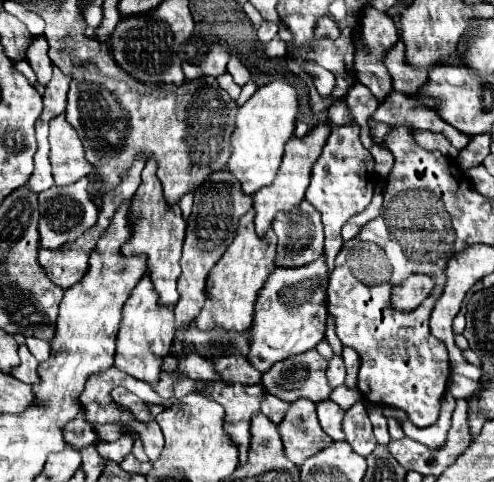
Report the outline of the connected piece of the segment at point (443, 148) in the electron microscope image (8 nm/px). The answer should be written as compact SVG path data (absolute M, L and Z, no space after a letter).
M417 130L415 132L415 140L417 144L426 150L439 150L443 155L455 158L459 151L451 146L451 142L443 136L443 134L435 134L435 132L425 132L425 130Z

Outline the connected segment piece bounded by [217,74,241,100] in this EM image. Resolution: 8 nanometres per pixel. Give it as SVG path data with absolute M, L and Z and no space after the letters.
M223 74L223 76L219 76L217 78L217 82L219 82L219 86L233 98L233 100L237 100L239 98L239 92L241 92L241 88L233 82L233 78L231 78L231 74Z

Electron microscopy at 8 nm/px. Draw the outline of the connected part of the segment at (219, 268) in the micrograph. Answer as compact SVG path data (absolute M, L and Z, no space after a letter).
M253 208L239 218L235 240L231 242L227 252L221 256L221 260L213 266L213 270L207 276L207 288L205 288L207 300L199 318L195 318L193 322L195 326L199 326L199 330L213 330L215 326L225 330L247 330L253 322L257 294L263 288L267 274L275 270L273 260L275 260L275 246L277 246L275 232L271 228L263 238L257 236L253 218L255 218Z

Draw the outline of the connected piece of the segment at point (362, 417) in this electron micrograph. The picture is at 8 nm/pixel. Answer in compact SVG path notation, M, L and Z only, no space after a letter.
M359 400L351 410L345 412L343 430L345 430L346 441L357 454L364 458L377 446L372 424L369 422L369 416L367 416L365 400Z

